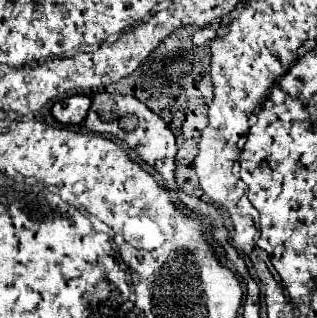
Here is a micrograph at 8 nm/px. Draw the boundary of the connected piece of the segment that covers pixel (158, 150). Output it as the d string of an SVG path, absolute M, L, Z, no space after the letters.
M96 95L92 99L92 107L88 111L88 117L84 119L84 125L98 135L116 137L124 141L130 149L134 149L144 163L150 167L156 167L158 173L166 179L166 185L174 185L174 155L176 155L176 141L168 125L150 111L144 103L140 103L136 97L128 95Z

